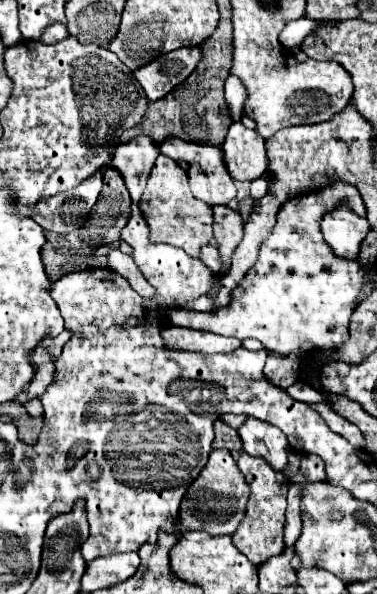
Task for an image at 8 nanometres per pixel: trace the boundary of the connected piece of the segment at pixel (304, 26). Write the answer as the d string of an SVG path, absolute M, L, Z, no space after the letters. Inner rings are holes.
M308 17L290 21L282 33L280 33L280 43L284 49L288 49L292 55L296 55L300 51L300 39L304 39L304 35L308 35L308 31L312 31L312 27L318 27L320 21L312 21Z

